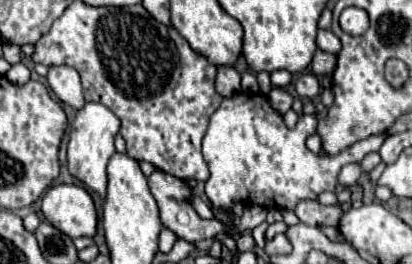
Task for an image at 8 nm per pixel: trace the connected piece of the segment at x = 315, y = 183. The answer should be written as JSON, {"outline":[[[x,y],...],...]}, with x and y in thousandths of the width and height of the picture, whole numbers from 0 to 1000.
{"outline":[[[578,352],[549,367],[510,443],[490,580],[510,633],[500,739],[519,784],[553,792],[568,761],[592,777],[641,777],[646,792],[718,792],[738,754],[767,754],[782,723],[816,723],[820,648],[845,617],[869,617],[883,587],[917,572],[937,511],[893,519],[816,595],[762,587],[743,557],[743,519],[767,496],[767,436],[728,436],[714,489],[694,489],[684,436],[665,420],[641,360]]]}

